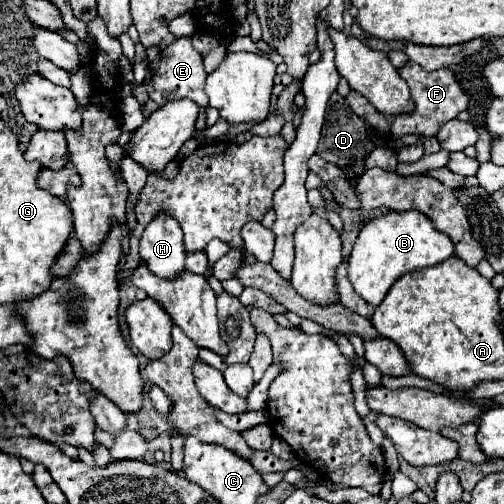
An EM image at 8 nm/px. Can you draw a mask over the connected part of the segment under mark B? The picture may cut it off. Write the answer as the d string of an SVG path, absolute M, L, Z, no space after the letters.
M417 210L389 212L385 216L369 220L361 228L349 258L349 280L355 292L365 302L369 302L371 306L379 306L389 288L405 272L413 272L417 268L443 262L451 258L453 252L455 252L453 242L443 232L437 232L433 222L429 222L425 214Z

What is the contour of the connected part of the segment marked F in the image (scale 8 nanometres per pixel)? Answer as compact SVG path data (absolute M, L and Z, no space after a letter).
M407 64L403 70L399 70L399 74L405 78L405 82L409 84L411 88L411 96L413 96L413 102L415 102L415 112L409 114L409 116L381 116L363 96L359 96L357 92L351 90L351 94L347 96L347 102L351 106L351 110L365 118L367 122L371 122L381 134L387 136L387 140L397 140L405 134L417 134L417 136L435 136L439 132L439 128L457 118L459 112L467 110L469 106L469 96L461 90L461 86L457 84L457 80L453 78L451 70L449 68L439 68L439 70L433 70L433 72L427 72L423 70L419 64Z

